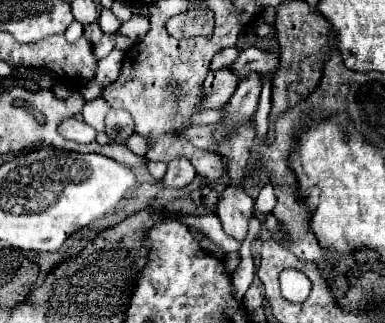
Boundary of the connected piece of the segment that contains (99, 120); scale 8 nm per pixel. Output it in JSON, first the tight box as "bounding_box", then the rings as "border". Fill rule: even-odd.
{"bounding_box":[82,98,110,130],"border":[[[96,98],[96,100],[84,104],[84,108],[82,108],[82,118],[84,118],[90,126],[94,126],[96,130],[104,130],[104,116],[106,116],[108,108],[110,108],[110,104],[108,104],[106,100]]]}

